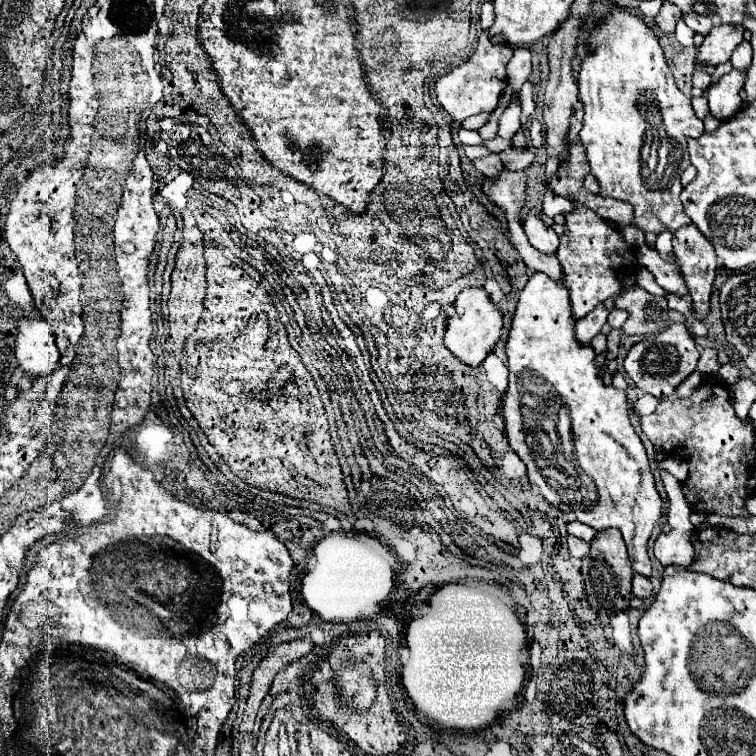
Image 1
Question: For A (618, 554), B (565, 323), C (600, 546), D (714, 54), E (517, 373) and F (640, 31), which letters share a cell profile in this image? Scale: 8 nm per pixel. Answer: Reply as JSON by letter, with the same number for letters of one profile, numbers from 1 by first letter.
{"A":1,"B":2,"C":1,"D":3,"E":2,"F":4}

